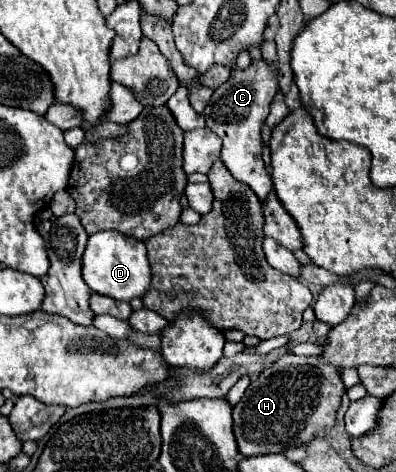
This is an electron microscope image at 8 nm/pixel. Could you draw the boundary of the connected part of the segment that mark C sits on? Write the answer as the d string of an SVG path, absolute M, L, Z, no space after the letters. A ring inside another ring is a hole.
M264 58L250 62L246 70L232 68L230 78L220 84L214 94L208 100L208 106L204 108L206 126L216 132L224 144L220 160L226 164L230 174L248 184L260 200L266 198L268 190L272 190L272 178L262 162L262 126L266 122L266 116L270 114L270 104L278 92L278 68L274 62L268 62Z

